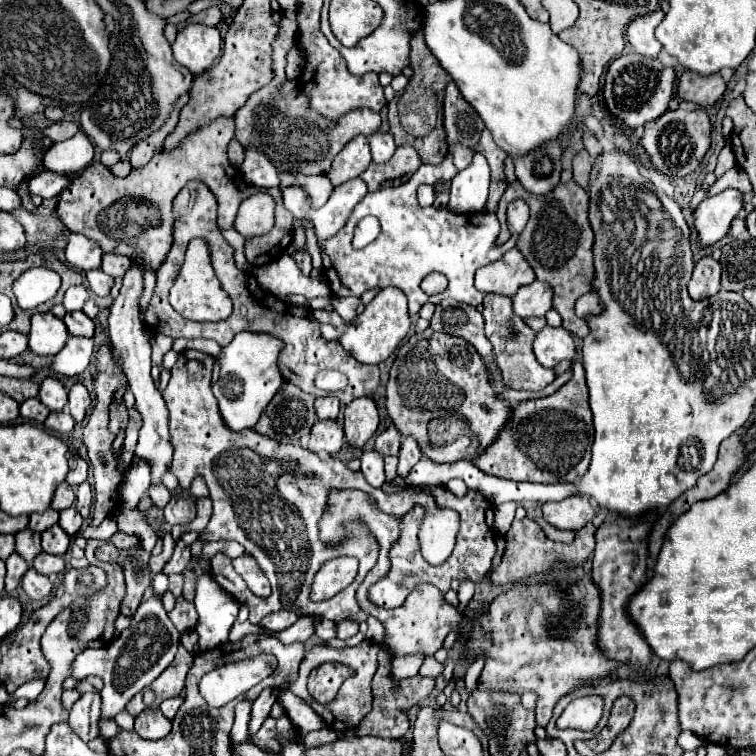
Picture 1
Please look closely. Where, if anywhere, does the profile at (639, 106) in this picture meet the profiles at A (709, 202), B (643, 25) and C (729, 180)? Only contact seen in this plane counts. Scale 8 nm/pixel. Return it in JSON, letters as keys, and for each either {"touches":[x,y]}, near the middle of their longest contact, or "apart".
{"A":"apart","B":{"touches":[642,54]},"C":"apart"}

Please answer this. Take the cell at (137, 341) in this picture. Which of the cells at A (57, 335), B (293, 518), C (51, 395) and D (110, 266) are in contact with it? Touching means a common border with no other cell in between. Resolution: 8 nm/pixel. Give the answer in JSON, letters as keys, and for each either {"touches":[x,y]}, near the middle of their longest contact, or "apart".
{"A":"apart","B":{"touches":[168,429]},"C":"apart","D":{"touches":[128,267]}}

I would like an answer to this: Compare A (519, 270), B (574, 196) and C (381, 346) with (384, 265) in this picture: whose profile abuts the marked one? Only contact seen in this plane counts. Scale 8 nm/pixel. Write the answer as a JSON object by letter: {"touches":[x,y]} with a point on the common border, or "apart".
{"A":{"touches":[485,266]},"B":{"touches":[528,217]},"C":{"touches":[402,292]}}

